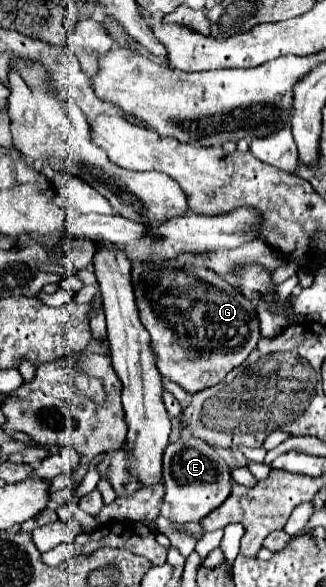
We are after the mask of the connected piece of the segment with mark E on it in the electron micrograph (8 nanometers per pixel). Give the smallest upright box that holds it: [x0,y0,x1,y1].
[161,438,231,522]

